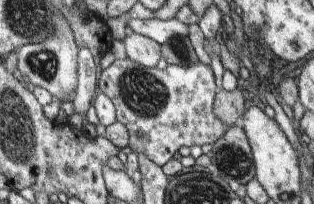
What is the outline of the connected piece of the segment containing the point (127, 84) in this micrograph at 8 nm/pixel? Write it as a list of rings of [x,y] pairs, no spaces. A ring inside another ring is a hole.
[[[130,57],[124,59],[116,59],[113,64],[110,65],[109,68],[103,70],[100,73],[100,80],[98,83],[98,90],[102,91],[112,102],[114,103],[116,109],[117,120],[122,124],[126,125],[126,128],[129,130],[129,146],[133,151],[135,151],[138,155],[146,155],[152,162],[155,162],[158,166],[164,166],[169,160],[174,158],[174,154],[182,148],[182,146],[194,146],[195,144],[199,147],[204,146],[204,144],[214,144],[216,140],[218,140],[227,130],[228,126],[226,126],[215,114],[213,111],[213,102],[214,96],[216,96],[216,92],[218,92],[218,86],[216,86],[216,82],[214,81],[214,74],[212,74],[212,70],[200,61],[197,63],[192,63],[191,65],[175,65],[168,66],[166,69],[158,69],[158,67],[145,68],[143,65],[138,64],[135,60],[132,60]],[[137,132],[145,132],[146,136],[148,136],[148,140],[144,140],[143,138],[137,137]]]

